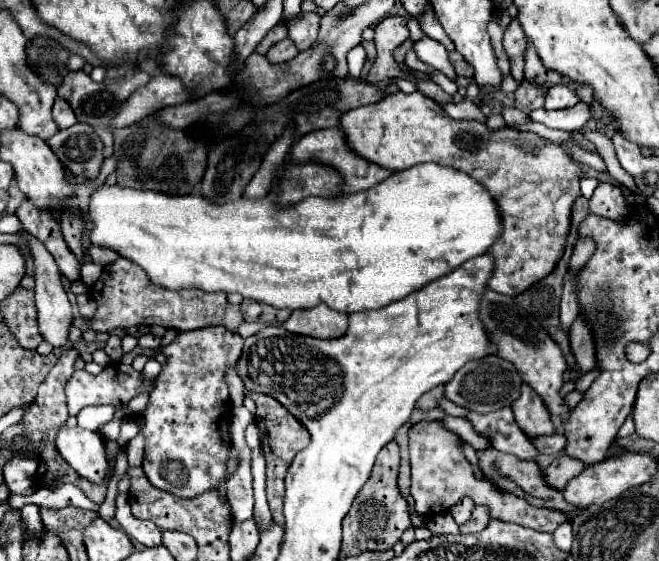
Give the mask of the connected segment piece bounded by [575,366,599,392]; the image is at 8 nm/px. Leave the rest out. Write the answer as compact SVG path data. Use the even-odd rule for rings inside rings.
M595 366L591 372L583 374L583 376L579 378L579 382L577 382L577 386L575 386L575 388L577 388L579 392L585 392L585 390L587 390L587 388L593 384L593 380L595 380L597 376L599 376L599 366Z

